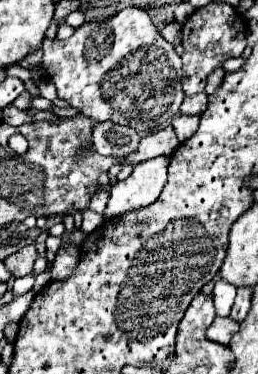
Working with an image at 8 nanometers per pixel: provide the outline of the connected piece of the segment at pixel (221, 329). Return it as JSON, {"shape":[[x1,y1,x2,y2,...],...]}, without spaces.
{"shape":[[215,317,215,321,207,329,207,339,219,345,227,345,237,331,239,331,239,325,233,323,229,317]]}

